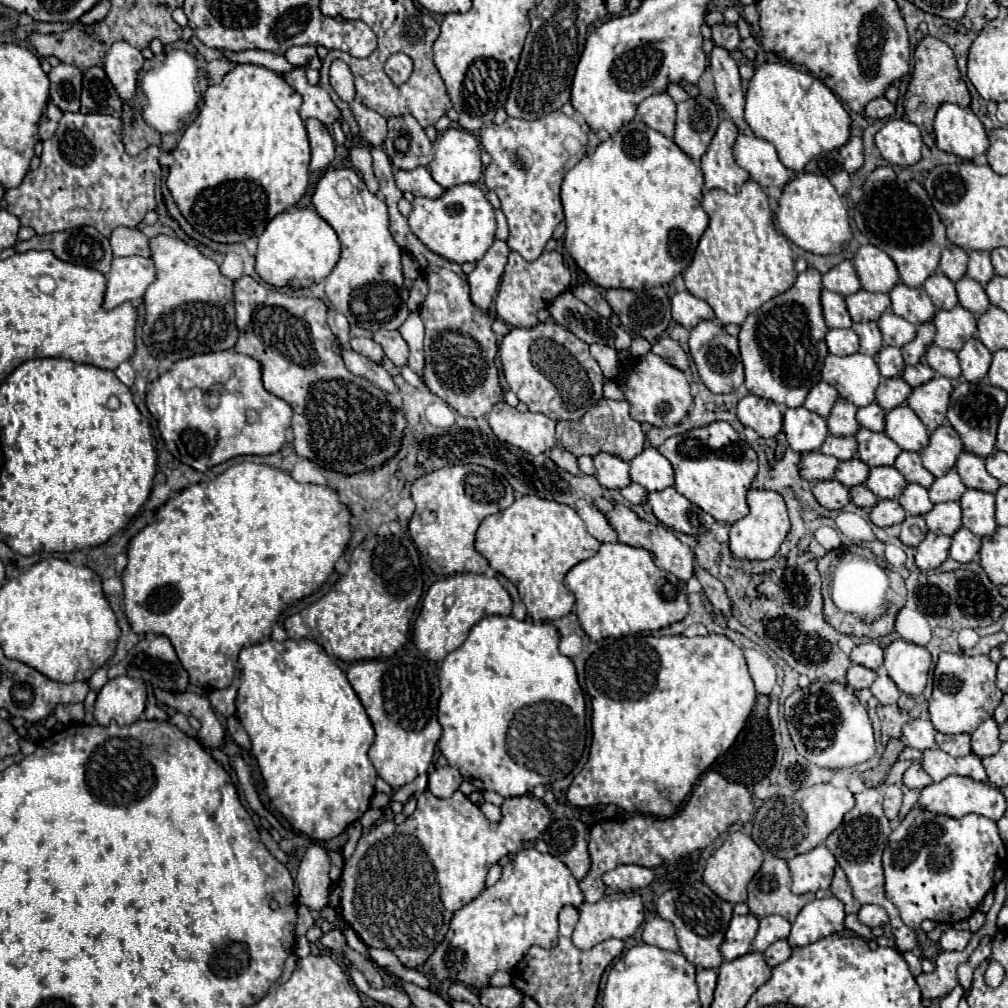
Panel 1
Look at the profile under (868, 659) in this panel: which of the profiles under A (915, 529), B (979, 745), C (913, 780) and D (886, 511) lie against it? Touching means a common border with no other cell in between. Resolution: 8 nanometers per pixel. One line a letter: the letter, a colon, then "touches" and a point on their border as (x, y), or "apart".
A: apart
B: apart
C: apart
D: apart

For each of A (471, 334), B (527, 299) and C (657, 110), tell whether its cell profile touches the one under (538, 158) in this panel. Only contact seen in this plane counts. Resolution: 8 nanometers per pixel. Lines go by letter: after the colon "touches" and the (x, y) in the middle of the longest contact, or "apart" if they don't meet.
A: apart
B: touches (524, 258)
C: apart

